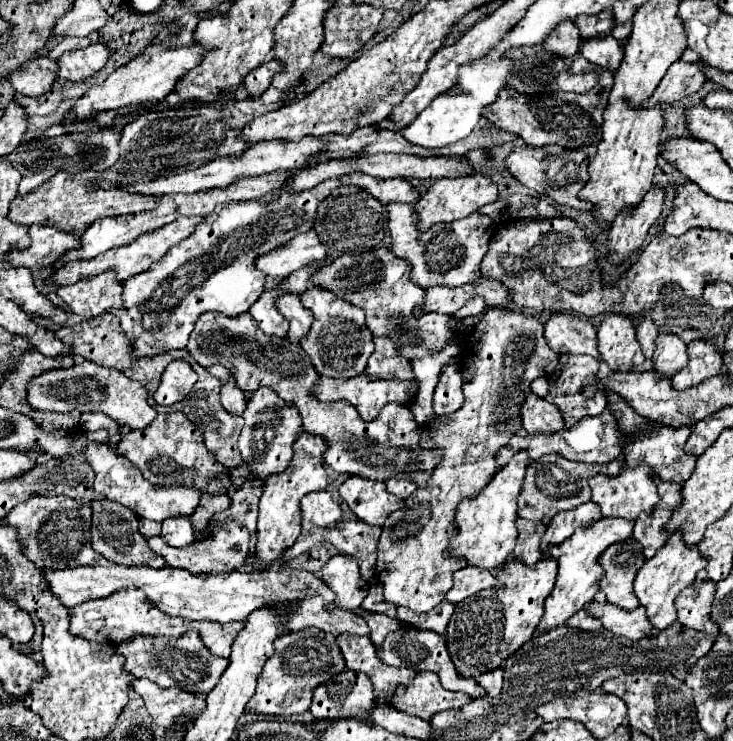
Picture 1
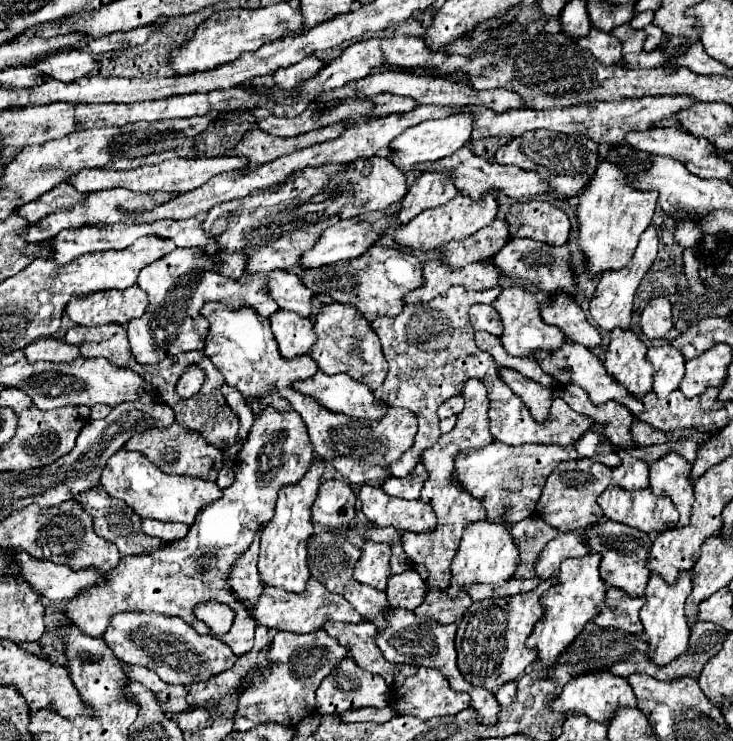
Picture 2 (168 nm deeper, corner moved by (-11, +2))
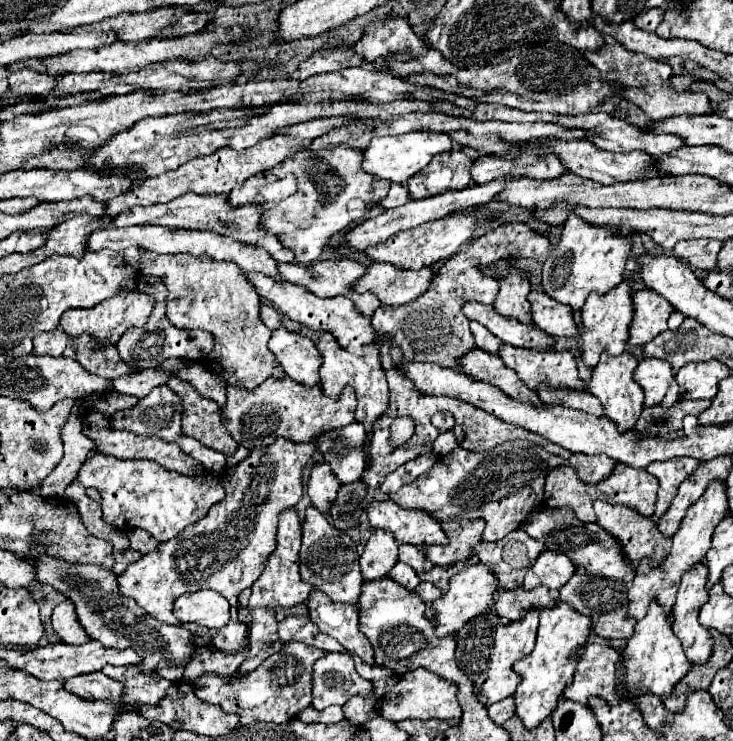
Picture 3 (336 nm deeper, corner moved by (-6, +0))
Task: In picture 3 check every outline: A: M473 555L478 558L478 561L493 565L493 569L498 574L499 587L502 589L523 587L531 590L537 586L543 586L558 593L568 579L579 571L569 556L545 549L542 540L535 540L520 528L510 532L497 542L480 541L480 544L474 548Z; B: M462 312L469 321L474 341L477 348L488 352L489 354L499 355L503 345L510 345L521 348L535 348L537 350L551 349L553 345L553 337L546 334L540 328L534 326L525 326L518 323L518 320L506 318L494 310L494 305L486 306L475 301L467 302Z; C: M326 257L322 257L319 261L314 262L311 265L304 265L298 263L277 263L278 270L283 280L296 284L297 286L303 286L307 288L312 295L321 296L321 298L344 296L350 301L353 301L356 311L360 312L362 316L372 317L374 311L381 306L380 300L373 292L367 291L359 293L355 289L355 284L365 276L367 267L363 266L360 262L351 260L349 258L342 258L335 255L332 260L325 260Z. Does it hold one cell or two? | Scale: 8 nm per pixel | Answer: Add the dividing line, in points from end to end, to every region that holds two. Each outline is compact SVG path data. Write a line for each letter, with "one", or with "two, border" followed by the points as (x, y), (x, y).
A: two, border (545, 549), (525, 571), (522, 586)
B: two, border (469, 321), (481, 323), (503, 344)
C: one

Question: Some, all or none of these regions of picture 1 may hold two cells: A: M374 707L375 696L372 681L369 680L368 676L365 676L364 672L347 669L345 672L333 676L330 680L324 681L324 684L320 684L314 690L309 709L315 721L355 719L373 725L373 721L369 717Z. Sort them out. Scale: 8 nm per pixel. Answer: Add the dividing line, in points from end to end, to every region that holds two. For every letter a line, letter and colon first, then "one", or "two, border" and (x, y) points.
A: one

